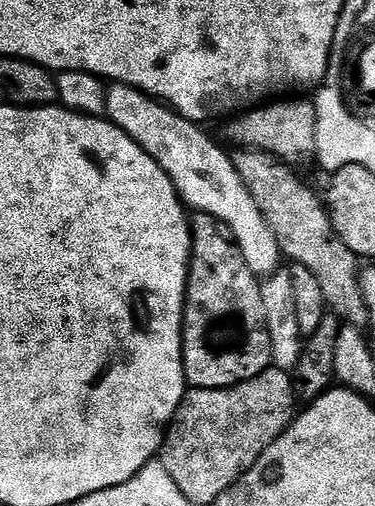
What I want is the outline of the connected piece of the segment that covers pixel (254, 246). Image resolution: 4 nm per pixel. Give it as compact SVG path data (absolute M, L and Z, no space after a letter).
M115 83L107 90L105 118L124 129L124 133L128 133L136 145L140 145L158 162L160 169L168 173L187 208L218 220L238 245L252 273L269 277L279 270L281 263L278 262L284 259L282 247L264 213L260 213L252 193L244 185L234 167L233 158L225 155L202 132L205 130L199 124L190 122L165 103L123 83Z

